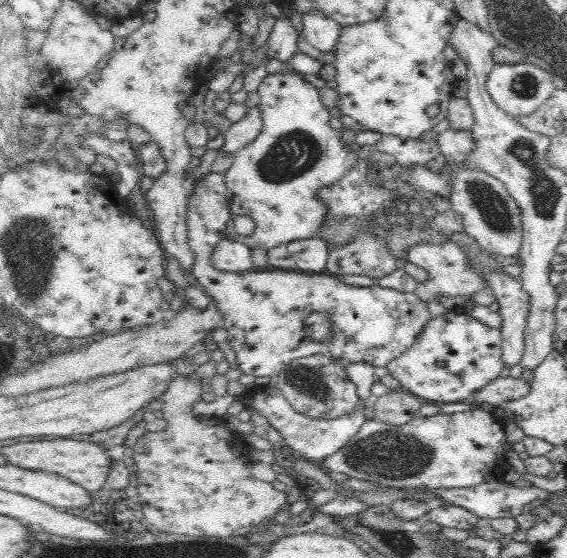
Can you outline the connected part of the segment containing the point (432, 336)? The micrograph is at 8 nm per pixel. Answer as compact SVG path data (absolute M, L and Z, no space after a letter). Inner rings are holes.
M450 311L441 316L432 317L424 331L417 337L414 345L401 353L396 359L386 365L388 374L400 383L400 389L410 392L427 401L438 401L438 403L454 403L454 401L468 401L471 394L490 381L494 381L501 371L504 371L502 362L503 337L501 328L488 327L470 314L459 314Z

